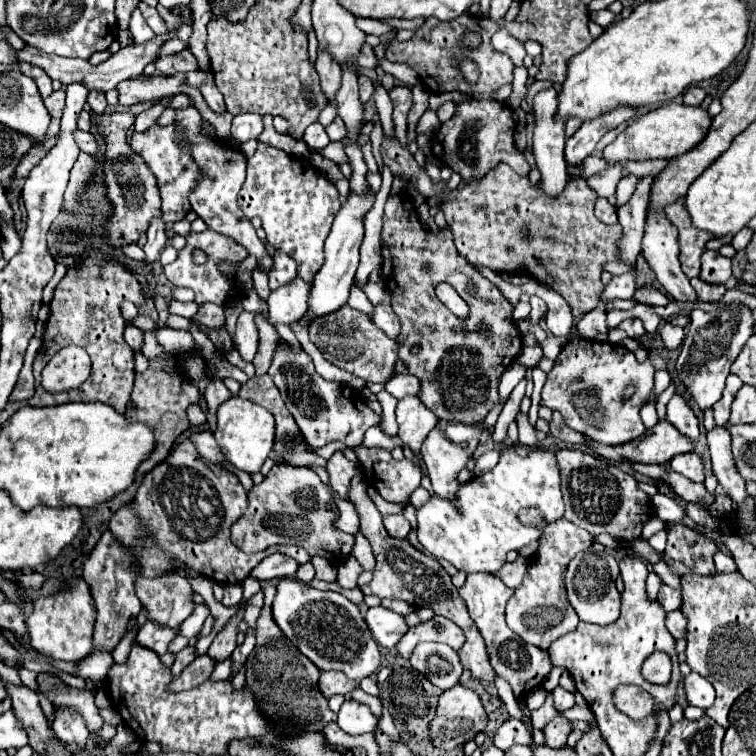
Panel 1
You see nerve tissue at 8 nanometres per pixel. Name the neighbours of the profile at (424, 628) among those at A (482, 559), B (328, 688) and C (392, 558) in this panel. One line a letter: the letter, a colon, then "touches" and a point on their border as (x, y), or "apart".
A: apart
B: apart
C: touches (457, 625)

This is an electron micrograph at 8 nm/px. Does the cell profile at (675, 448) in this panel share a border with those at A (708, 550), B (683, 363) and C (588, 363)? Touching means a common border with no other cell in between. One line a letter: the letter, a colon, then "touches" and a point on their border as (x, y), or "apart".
A: apart
B: apart
C: touches (615, 444)

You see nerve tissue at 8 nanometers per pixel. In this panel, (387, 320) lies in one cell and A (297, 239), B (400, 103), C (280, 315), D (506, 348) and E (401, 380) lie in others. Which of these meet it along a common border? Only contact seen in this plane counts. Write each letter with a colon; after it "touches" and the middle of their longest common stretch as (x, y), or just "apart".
A: apart
B: apart
C: apart
D: touches (398, 318)
E: apart

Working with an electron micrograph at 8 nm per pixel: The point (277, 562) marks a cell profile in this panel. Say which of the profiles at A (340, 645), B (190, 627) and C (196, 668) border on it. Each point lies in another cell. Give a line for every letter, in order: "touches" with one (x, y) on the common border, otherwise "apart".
A: touches (286, 576)
B: apart
C: apart

